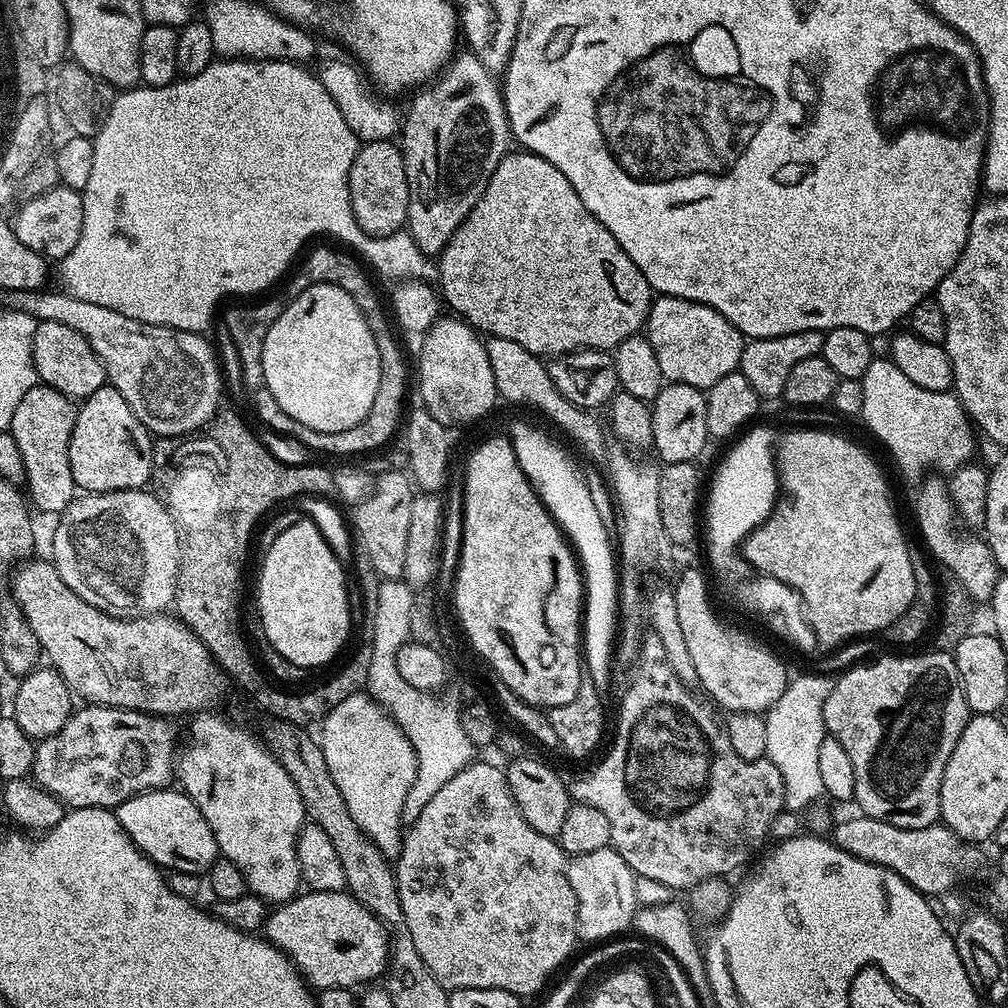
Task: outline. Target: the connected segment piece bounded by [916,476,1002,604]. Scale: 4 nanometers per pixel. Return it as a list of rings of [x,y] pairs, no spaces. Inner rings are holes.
[[[927,477],[922,482],[925,483],[916,496],[916,520],[927,546],[925,549],[933,559],[936,557],[944,567],[951,568],[953,579],[963,586],[975,603],[989,603],[993,596],[994,586],[997,585],[1002,574],[1001,569],[998,568],[987,541],[975,533],[966,531],[960,525],[956,509],[949,497],[947,483],[939,477],[933,477]]]

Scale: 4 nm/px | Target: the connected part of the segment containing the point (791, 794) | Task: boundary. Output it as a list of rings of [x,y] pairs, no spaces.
[[[816,672],[793,677],[778,702],[765,713],[766,758],[774,762],[784,782],[784,806],[789,812],[801,813],[810,803],[822,798],[825,787],[819,777],[819,747],[827,728],[824,720],[825,700],[835,681],[829,675]]]

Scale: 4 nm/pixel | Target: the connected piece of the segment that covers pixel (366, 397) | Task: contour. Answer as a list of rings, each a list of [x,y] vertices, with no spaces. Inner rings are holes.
[[[312,284],[306,290],[295,293],[291,298],[293,300],[289,299],[285,303],[282,314],[278,314],[278,322],[274,322],[274,326],[270,326],[270,334],[266,334],[266,342],[262,346],[263,387],[270,394],[274,394],[278,406],[282,406],[282,410],[286,410],[286,414],[290,414],[290,418],[302,422],[302,426],[310,426],[310,430],[319,432],[350,430],[354,426],[358,426],[362,422],[362,418],[366,418],[366,414],[370,414],[370,410],[374,406],[374,394],[378,394],[380,359],[378,358],[378,346],[374,342],[374,334],[370,334],[370,326],[366,322],[362,310],[358,310],[358,302],[354,302],[354,298],[350,298],[350,294],[346,294],[346,290],[342,290],[336,284]]]

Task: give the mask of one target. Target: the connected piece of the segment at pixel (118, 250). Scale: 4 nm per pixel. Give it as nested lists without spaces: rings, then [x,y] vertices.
[[[216,58],[210,66],[206,66],[206,70],[193,76],[177,78],[166,86],[123,89],[113,99],[110,114],[102,130],[92,140],[94,167],[82,189],[82,234],[78,234],[74,250],[70,250],[70,254],[58,261],[59,287],[74,298],[82,298],[82,302],[98,302],[98,306],[118,310],[118,314],[126,314],[126,318],[134,318],[138,322],[204,334],[212,324],[216,307],[217,312],[221,307],[220,299],[223,296],[248,298],[251,297],[248,296],[251,292],[260,292],[263,288],[270,287],[291,266],[292,259],[299,254],[300,247],[311,236],[333,236],[334,239],[341,240],[336,241],[341,245],[349,244],[344,246],[351,249],[373,273],[381,272],[386,279],[392,280],[391,282],[400,282],[405,278],[435,277],[438,272],[437,265],[428,261],[431,260],[429,253],[421,252],[412,235],[406,230],[389,236],[371,236],[362,230],[362,226],[358,226],[350,202],[350,166],[354,166],[354,158],[361,143],[354,130],[346,126],[342,110],[338,110],[334,98],[330,98],[330,94],[326,92],[326,86],[322,86],[319,75],[294,60]]]

